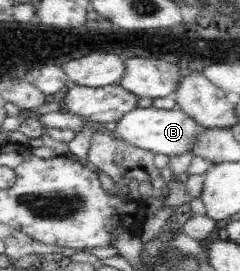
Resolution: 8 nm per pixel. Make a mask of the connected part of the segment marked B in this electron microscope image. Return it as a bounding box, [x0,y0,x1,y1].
[113,106,199,155]

